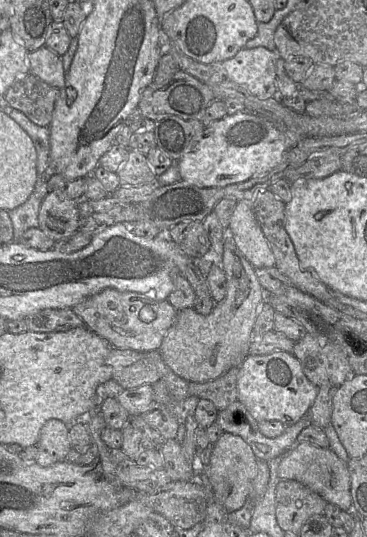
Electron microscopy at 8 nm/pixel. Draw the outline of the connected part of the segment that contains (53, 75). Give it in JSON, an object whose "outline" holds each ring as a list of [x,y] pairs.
{"outline":[[[47,47],[29,52],[27,56],[29,74],[33,74],[47,84],[62,89],[65,85],[66,72],[63,68],[62,56]]]}

